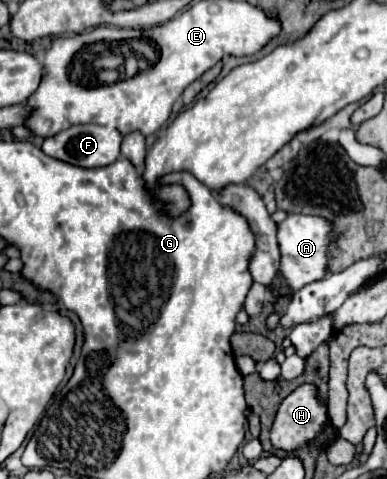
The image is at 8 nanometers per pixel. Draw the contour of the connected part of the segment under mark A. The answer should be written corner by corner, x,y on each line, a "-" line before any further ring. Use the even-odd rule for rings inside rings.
290,214
284,222
278,224
278,244
280,244
280,272
290,288
288,294
282,294
274,300
274,310
266,320
268,330
274,330
280,320
280,310
288,302
288,296
300,290
304,284
312,280
320,280
326,276
328,268
328,246
334,240
334,222
324,216
308,216
308,214

